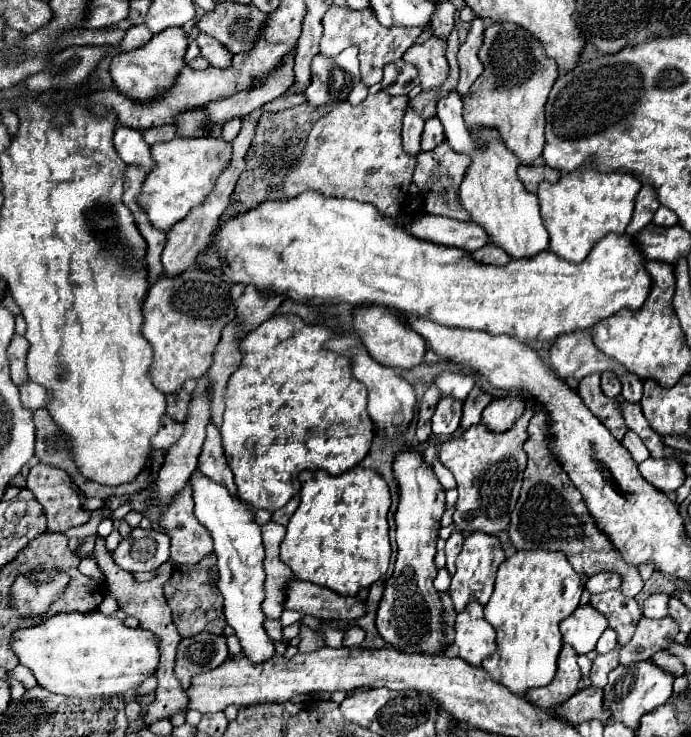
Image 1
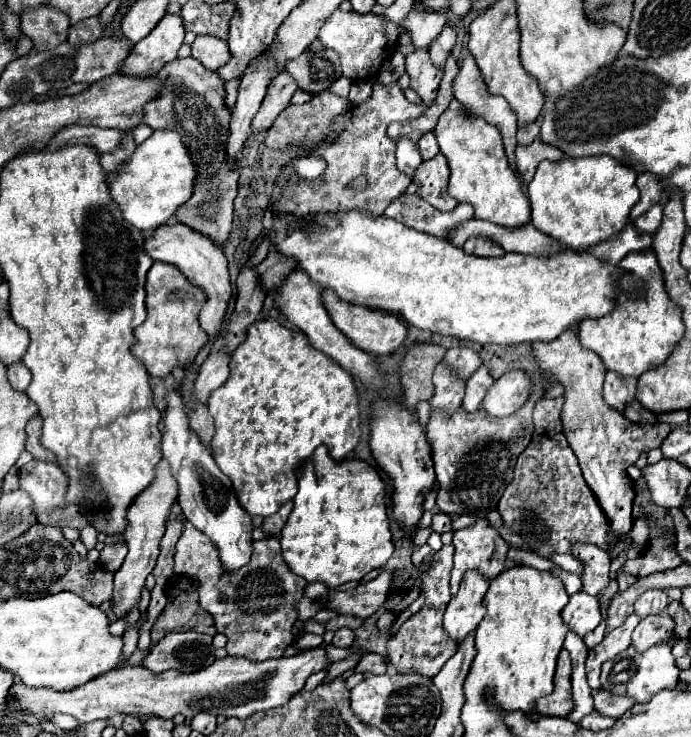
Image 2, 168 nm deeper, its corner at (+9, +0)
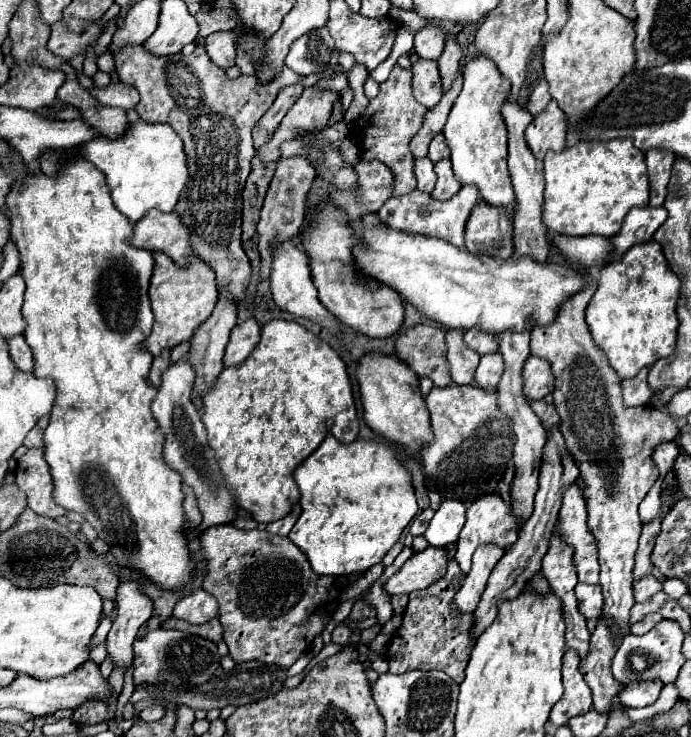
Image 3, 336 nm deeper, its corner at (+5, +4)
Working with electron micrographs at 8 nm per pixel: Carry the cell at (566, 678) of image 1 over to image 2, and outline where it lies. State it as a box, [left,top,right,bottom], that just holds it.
[535,649,571,717]

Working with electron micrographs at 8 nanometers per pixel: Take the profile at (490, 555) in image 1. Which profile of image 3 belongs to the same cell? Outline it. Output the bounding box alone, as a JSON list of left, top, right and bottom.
[455,493,519,573]

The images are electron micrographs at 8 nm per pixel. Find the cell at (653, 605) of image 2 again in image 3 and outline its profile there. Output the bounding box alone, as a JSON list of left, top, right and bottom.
[633,573,663,601]

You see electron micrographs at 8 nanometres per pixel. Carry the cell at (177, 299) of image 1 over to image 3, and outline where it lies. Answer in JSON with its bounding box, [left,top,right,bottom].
[145,253,217,355]

